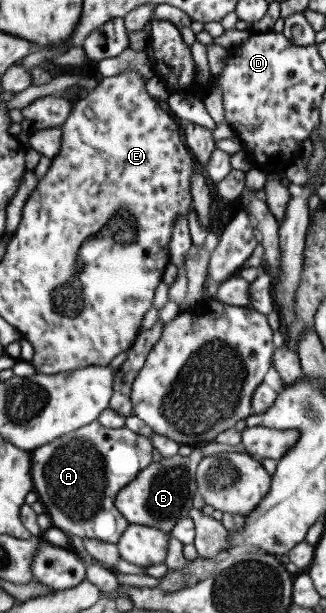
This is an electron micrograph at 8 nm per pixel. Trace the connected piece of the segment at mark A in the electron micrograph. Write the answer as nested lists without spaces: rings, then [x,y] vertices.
[[[93,421],[31,451],[33,492],[49,516],[51,526],[60,529],[68,537],[78,536],[81,539],[116,544],[128,522],[116,510],[115,497],[126,484],[134,480],[140,470],[152,463],[152,449],[151,440],[147,437],[134,434],[125,427],[103,428],[97,421]]]

